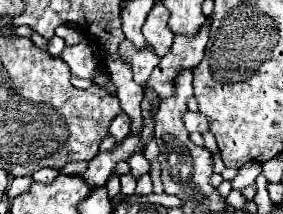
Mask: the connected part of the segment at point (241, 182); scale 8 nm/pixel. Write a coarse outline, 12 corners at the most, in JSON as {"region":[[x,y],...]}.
{"region":[[248,162],[238,169],[233,189],[253,185],[262,165]]}

